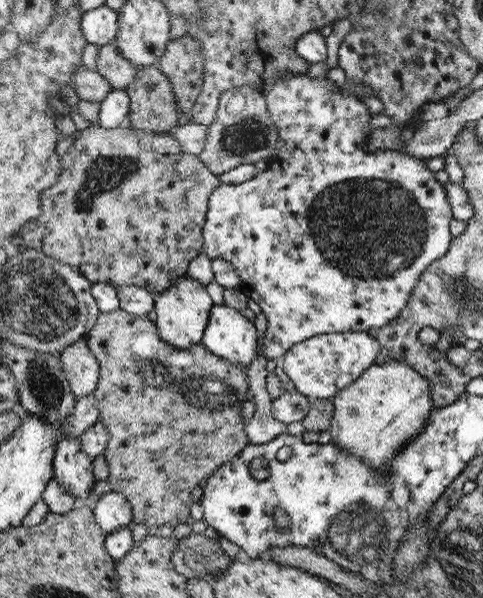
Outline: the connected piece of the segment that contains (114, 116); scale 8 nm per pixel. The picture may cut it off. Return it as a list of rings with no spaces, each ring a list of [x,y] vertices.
[[[126,89],[112,91],[108,99],[102,103],[98,125],[106,129],[121,128],[128,123],[132,112],[131,97]]]

